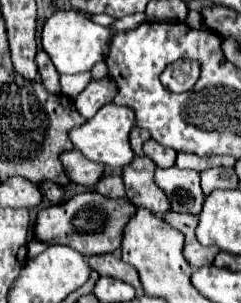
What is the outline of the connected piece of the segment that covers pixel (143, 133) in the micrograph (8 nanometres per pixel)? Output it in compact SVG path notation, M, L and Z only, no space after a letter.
M133 128L131 130L131 148L133 148L133 152L135 152L135 156L143 156L143 142L145 140L149 140L151 136L149 136L149 132L147 130L143 130L143 128Z

